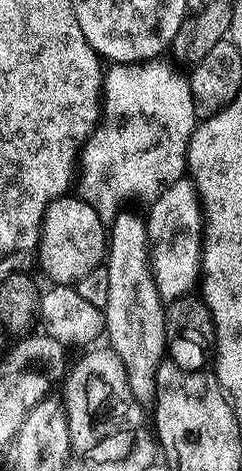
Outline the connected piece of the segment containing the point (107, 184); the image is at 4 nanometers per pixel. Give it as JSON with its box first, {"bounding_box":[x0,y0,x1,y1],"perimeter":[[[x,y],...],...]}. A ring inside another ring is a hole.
{"bounding_box":[79,58,199,222],"perimeter":[[[158,58],[139,64],[113,66],[104,73],[103,117],[97,131],[86,140],[79,157],[80,199],[86,200],[103,221],[111,222],[122,209],[121,202],[132,192],[152,202],[168,184],[174,184],[186,175],[189,139],[199,118],[195,114],[188,79],[163,61]]]}

